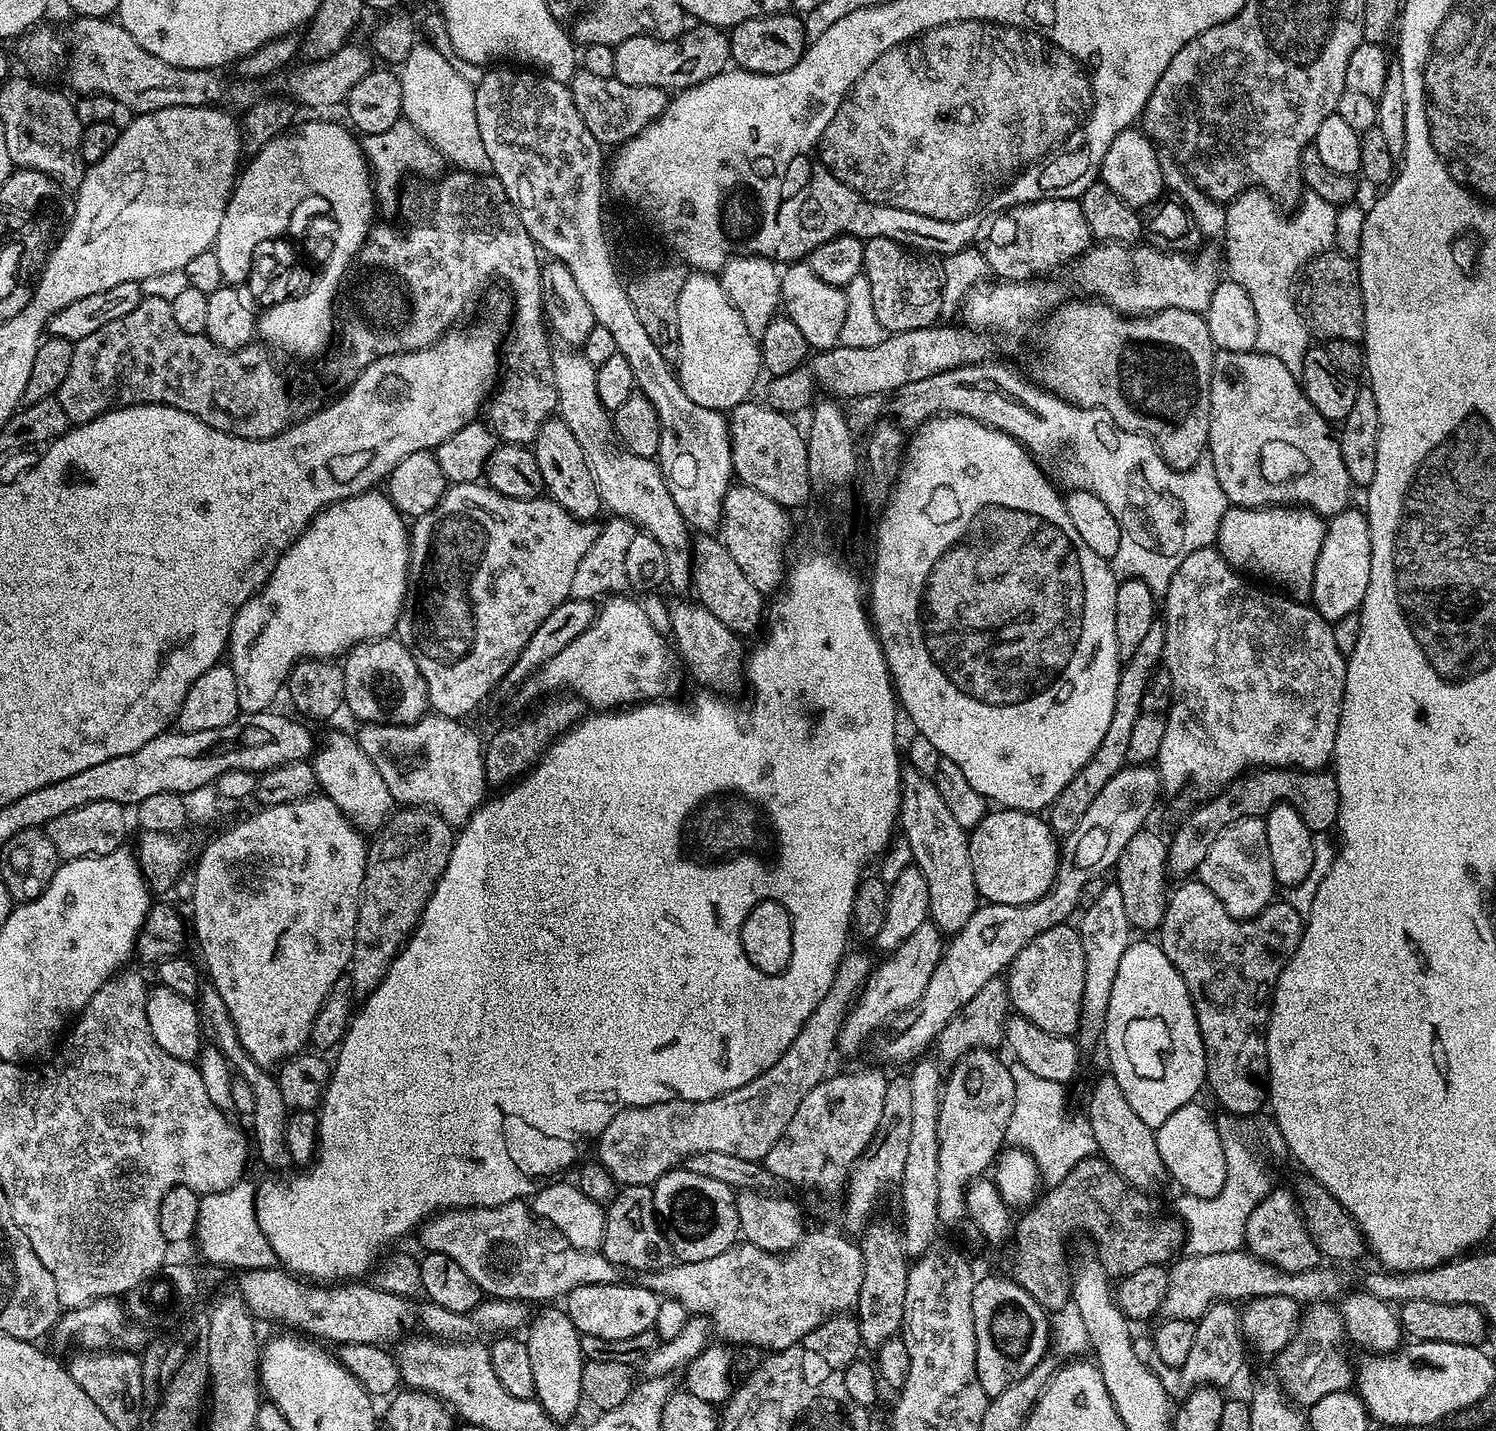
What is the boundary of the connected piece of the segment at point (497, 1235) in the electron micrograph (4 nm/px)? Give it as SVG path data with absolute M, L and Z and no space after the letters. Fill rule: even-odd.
M524 1200L506 1202L493 1208L450 1208L441 1210L435 1216L425 1219L418 1229L422 1243L428 1247L429 1253L446 1258L454 1258L470 1278L479 1286L481 1293L497 1300L544 1300L540 1302L556 1302L567 1297L570 1290L587 1284L614 1284L621 1279L621 1269L613 1260L604 1257L604 1253L581 1252L578 1248L561 1246L560 1249L547 1248L540 1241L540 1232L536 1229L537 1217Z

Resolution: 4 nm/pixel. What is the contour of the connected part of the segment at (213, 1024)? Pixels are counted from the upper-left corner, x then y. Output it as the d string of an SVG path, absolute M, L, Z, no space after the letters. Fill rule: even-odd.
M204 986L200 989L200 995L195 1001L196 1013L200 1015L200 1026L205 1037L210 1039L211 1047L217 1048L228 1061L231 1071L237 1077L246 1080L254 1094L254 1110L250 1117L252 1123L251 1139L254 1141L254 1152L261 1156L272 1168L289 1167L292 1164L292 1155L286 1150L286 1138L284 1137L284 1123L290 1115L290 1104L282 1098L278 1090L275 1075L264 1069L260 1064L246 1054L242 1042L238 1042L238 1032L234 1030L233 1019L230 1018L230 1010L226 1010L226 1002L222 1002L222 994L211 986Z

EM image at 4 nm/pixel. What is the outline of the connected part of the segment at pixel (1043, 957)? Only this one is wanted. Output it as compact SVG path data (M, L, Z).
M1065 922L1038 934L1012 959L1006 969L1008 999L1011 1007L1034 1026L1052 1035L1075 1037L1080 1029L1082 986L1086 986L1086 954L1082 954L1082 938L1071 923Z

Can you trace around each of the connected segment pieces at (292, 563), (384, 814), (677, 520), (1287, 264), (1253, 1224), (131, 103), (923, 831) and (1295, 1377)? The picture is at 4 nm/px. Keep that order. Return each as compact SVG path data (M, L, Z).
M369 490L340 500L329 508L324 508L308 524L308 529L299 536L291 546L281 554L274 570L269 574L268 581L259 592L254 593L249 600L238 610L234 622L230 626L228 635L228 647L226 660L234 670L234 682L238 686L238 706L241 713L262 712L273 707L272 699L281 695L285 687L288 675L293 666L300 660L330 660L343 657L355 644L361 644L367 640L380 640L384 636L392 636L396 630L396 623L400 617L400 611L404 605L404 596L408 592L408 538L409 525L405 517L392 504L392 500L383 491Z
M332 732L324 740L324 745L315 749L314 755L310 760L319 791L323 795L329 796L342 810L342 814L348 817L348 820L355 828L360 829L364 834L375 834L379 832L384 821L392 815L394 811L394 801L390 790L386 790L386 781L382 779L382 774L378 774L378 766L374 766L372 759L362 750L362 746L356 741L355 735L347 736L344 732Z
M557 343L552 350L552 365L559 419L570 426L574 438L578 438L578 446L582 446L582 454L586 454L590 474L594 474L594 486L598 486L601 505L607 511L609 508L613 517L631 520L639 531L651 534L654 542L666 550L667 583L676 588L689 587L692 584L694 536L682 514L678 514L674 498L670 498L659 463L647 456L628 452L623 444L617 442L610 413L598 399L596 368L586 362L583 351Z
M1249 190L1240 193L1235 200L1227 205L1225 228L1222 235L1224 242L1223 259L1226 261L1227 275L1250 294L1250 302L1254 302L1254 314L1258 314L1258 338L1255 351L1265 352L1282 362L1294 373L1300 373L1302 362L1310 347L1308 327L1296 309L1294 299L1294 281L1299 277L1300 269L1313 256L1329 251L1335 245L1335 218L1337 205L1318 198L1318 194L1310 191L1303 193L1302 199L1293 216L1283 216L1275 200L1267 192Z
M1273 1187L1266 1198L1262 1198L1258 1206L1254 1206L1250 1218L1246 1218L1244 1242L1247 1251L1259 1260L1265 1260L1267 1264L1273 1264L1287 1272L1310 1270L1317 1267L1322 1260L1318 1246L1306 1230L1304 1218L1296 1203L1296 1193L1291 1187Z
M82 16L73 21L68 84L76 94L109 96L121 109L129 108L132 114L166 110L170 106L203 108L233 104L228 106L247 110L266 95L263 79L235 78L228 81L220 76L224 74L210 68L179 68L162 62L162 58L154 58L142 50L142 46L138 46L138 42L134 42L115 19Z
M911 766L903 769L900 777L900 818L898 821L899 831L904 831L904 836L908 839L908 848L912 851L915 867L926 878L926 886L930 890L928 899L928 911L930 920L936 924L944 934L954 934L970 922L970 914L974 914L978 907L978 893L974 882L974 870L970 870L970 850L968 849L968 832L958 826L958 821L954 814L950 814L950 809L946 802L942 802L942 794L938 794L936 782L933 777L918 774Z
M1320 1300L1303 1309L1296 1336L1274 1357L1277 1376L1275 1379L1291 1403L1297 1406L1311 1406L1314 1402L1318 1402L1318 1398L1326 1398L1326 1394L1347 1392L1353 1387L1354 1364L1353 1361L1348 1361L1348 1352L1343 1348L1343 1344L1346 1344L1344 1320L1340 1317L1340 1309L1335 1303Z

